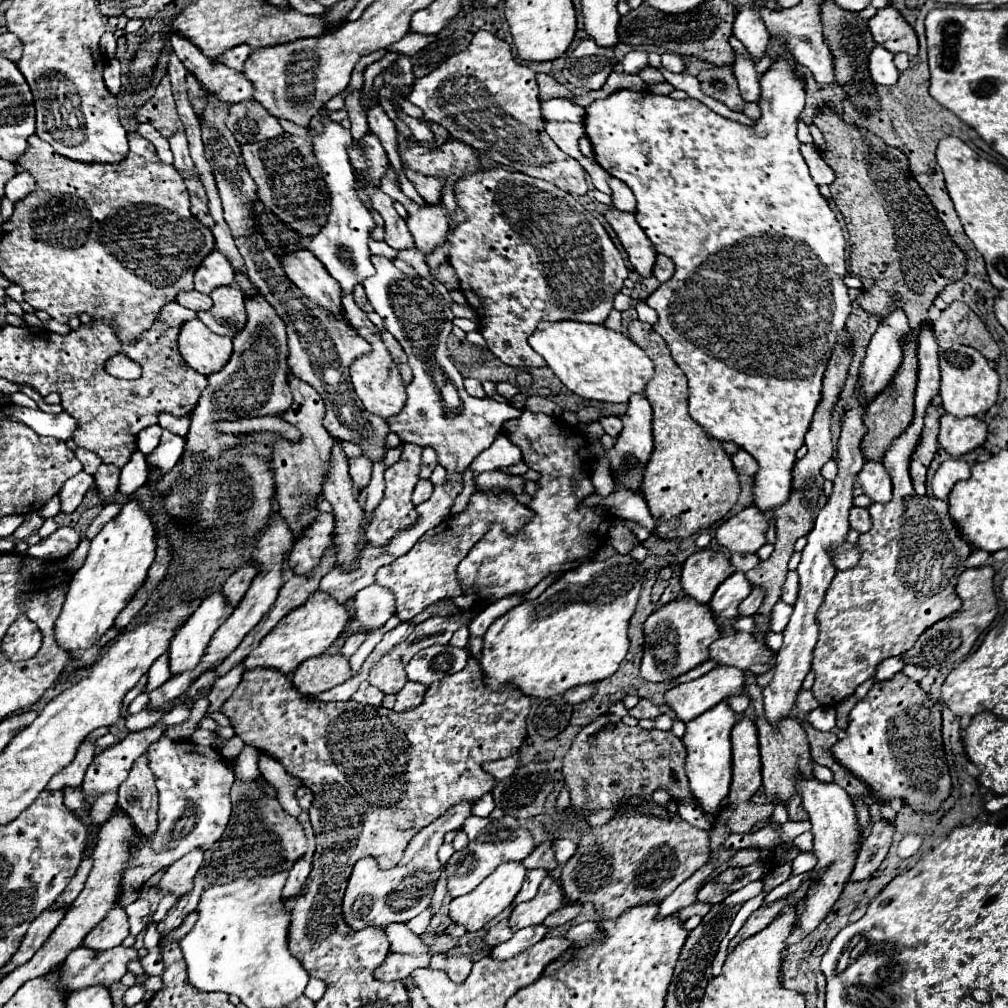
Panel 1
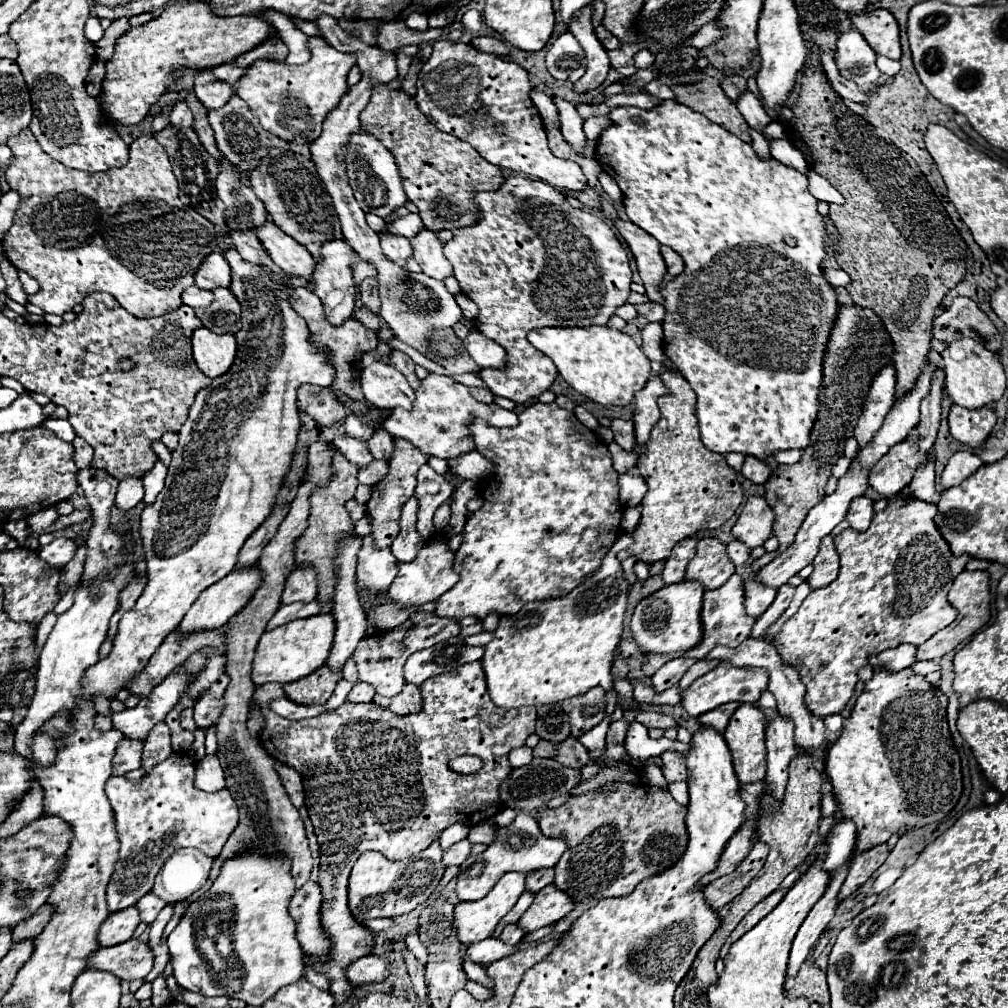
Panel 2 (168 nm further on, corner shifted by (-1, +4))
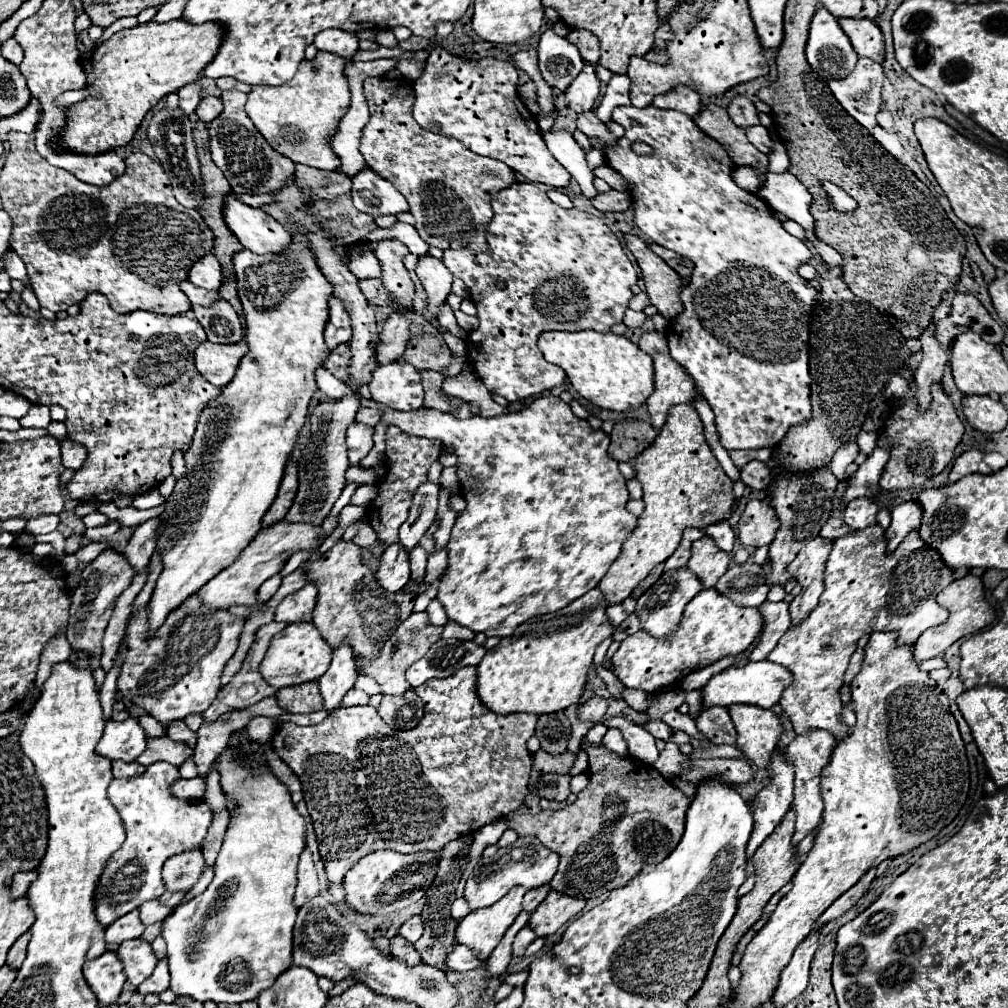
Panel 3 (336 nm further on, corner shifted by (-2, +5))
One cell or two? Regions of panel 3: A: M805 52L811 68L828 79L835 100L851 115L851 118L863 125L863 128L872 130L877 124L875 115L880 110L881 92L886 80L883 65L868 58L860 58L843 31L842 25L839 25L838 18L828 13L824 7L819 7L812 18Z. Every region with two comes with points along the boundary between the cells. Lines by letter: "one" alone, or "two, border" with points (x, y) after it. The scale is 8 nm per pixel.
A: two, border (860, 58), (854, 68), (844, 78), (831, 78), (828, 80)

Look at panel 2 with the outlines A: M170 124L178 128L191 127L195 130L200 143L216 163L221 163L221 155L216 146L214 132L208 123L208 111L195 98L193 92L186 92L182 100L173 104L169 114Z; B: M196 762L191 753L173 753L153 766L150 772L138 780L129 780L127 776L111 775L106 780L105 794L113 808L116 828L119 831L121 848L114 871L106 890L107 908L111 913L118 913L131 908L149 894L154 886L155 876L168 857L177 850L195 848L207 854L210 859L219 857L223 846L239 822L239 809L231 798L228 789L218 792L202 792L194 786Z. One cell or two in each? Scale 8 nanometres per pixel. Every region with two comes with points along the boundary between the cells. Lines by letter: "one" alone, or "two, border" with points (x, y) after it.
A: two, border (182, 100), (191, 112), (191, 127)
B: one

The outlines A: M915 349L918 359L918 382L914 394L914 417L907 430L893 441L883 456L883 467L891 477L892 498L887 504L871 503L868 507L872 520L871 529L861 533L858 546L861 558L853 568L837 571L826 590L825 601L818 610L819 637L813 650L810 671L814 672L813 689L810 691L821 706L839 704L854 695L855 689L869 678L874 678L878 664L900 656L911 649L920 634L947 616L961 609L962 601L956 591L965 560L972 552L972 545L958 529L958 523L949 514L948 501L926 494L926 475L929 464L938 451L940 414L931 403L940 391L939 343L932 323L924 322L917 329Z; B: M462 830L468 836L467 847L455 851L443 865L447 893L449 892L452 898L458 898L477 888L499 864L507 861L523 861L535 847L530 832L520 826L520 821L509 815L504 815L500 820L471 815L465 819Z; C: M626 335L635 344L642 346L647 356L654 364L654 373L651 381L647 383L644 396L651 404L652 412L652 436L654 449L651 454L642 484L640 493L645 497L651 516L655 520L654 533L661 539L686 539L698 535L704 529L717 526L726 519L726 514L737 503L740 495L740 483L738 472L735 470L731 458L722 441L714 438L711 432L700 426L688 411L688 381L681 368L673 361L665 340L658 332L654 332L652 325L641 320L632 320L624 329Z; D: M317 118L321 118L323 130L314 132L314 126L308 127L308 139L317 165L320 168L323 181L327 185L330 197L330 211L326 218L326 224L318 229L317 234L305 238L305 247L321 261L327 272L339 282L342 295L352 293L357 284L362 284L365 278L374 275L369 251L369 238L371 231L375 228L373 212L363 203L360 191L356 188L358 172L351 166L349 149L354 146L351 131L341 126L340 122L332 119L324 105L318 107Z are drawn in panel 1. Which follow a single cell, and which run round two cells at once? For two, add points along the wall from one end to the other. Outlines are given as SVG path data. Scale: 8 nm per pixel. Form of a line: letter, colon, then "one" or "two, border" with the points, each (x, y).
A: two, border (930, 402), (925, 409), (920, 436), (908, 462), (912, 488), (920, 495), (924, 495)
B: one
C: one
D: one

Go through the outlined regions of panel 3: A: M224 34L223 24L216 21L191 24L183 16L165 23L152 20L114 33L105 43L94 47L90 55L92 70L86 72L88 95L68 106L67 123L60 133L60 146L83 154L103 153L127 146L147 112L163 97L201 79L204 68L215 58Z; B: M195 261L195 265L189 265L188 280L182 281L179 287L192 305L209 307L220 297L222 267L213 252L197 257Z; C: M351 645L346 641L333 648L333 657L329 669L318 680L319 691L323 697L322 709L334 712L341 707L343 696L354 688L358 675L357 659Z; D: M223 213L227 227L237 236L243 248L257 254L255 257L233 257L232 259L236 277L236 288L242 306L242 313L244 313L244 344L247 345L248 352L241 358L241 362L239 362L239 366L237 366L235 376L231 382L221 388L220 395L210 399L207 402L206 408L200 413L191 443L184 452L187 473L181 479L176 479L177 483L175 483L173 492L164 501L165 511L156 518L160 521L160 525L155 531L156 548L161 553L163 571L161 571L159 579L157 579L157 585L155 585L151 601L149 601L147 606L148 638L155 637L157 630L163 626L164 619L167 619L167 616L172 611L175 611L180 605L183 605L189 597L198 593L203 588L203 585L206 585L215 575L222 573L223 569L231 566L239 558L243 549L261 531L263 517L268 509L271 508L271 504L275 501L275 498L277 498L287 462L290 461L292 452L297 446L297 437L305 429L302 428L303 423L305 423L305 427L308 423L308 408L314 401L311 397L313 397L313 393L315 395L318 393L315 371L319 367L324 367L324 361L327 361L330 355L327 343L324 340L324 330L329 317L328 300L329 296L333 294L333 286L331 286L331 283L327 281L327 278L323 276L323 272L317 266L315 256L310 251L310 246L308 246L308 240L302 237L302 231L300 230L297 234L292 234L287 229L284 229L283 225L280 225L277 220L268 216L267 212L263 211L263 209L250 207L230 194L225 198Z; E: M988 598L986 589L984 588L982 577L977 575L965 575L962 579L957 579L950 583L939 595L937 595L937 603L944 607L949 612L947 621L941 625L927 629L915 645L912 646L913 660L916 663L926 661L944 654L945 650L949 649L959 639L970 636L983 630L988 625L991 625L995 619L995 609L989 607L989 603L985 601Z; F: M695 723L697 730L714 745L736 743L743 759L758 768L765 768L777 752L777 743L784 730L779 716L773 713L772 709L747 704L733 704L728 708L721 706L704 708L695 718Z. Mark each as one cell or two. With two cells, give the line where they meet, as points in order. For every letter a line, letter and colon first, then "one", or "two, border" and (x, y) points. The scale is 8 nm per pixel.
A: one
B: two, border (188, 280), (196, 286), (217, 292)
C: one
D: two, border (292, 234), (291, 243), (280, 252), (257, 255)
E: one
F: two, border (728, 708), (728, 715), (736, 731), (736, 742)

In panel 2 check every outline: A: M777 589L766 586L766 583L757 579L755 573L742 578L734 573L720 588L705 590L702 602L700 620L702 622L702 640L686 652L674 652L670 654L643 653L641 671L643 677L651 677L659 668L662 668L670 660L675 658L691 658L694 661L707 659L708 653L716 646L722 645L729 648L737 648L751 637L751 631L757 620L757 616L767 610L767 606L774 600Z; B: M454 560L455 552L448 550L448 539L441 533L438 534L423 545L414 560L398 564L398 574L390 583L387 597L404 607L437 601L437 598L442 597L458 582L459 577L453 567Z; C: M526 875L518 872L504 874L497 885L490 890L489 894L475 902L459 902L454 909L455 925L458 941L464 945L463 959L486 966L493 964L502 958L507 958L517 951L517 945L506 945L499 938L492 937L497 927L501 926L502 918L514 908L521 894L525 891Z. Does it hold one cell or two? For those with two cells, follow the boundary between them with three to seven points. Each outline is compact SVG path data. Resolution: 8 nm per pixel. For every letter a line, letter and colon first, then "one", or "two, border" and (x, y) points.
A: two, border (743, 578), (742, 604), (745, 611), (756, 618)
B: one
C: two, border (491, 937), (477, 942), (464, 946)

